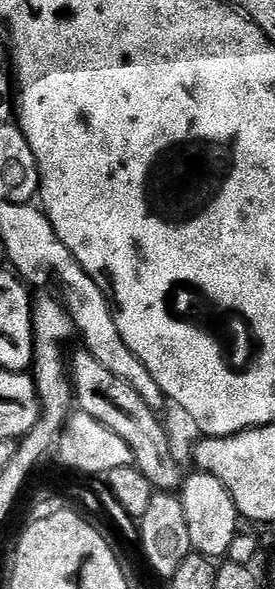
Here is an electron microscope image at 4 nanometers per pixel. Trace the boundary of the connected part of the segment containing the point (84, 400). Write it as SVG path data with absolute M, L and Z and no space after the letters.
M86 349L79 351L68 362L68 375L79 409L93 419L100 420L129 442L133 448L135 465L144 472L144 476L148 477L155 489L162 492L177 491L184 481L184 473L180 470L181 463L172 456L169 436L157 411L150 409L144 398L135 390L124 389L120 378L109 372L108 368L100 364Z

